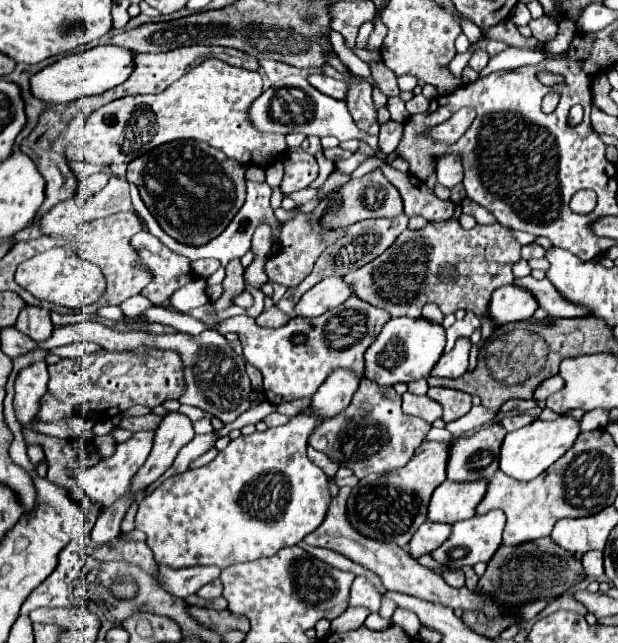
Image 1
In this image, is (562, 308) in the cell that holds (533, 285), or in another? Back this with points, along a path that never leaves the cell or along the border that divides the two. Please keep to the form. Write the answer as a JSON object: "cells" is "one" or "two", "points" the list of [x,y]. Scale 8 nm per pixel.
{"cells":"one","points":[[556,308]]}

